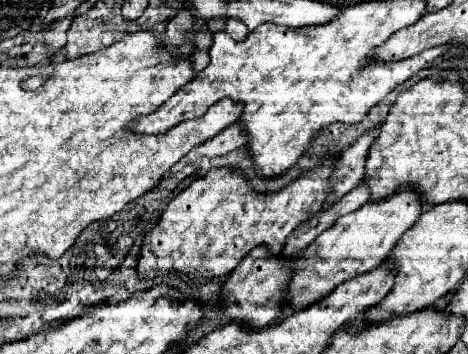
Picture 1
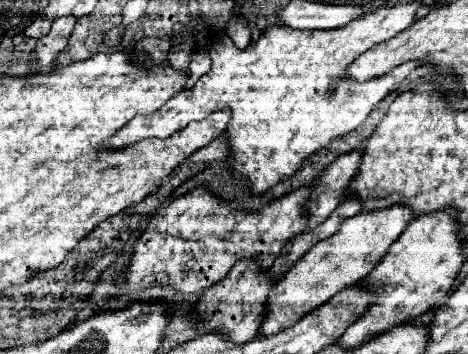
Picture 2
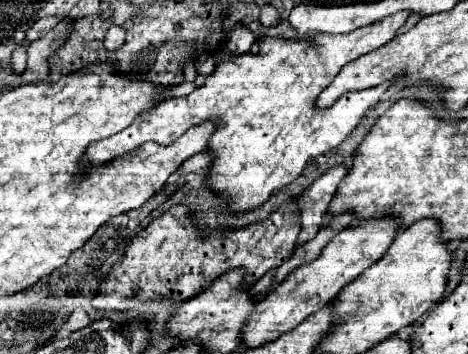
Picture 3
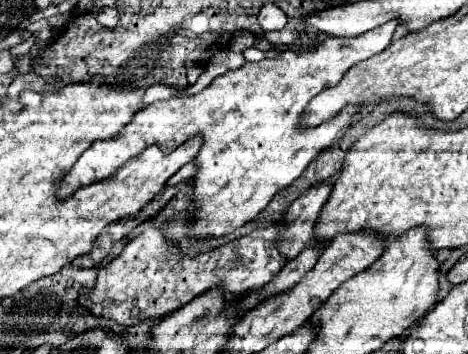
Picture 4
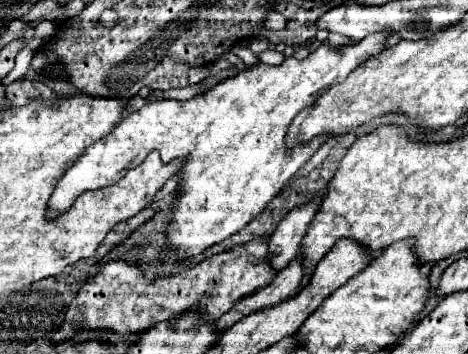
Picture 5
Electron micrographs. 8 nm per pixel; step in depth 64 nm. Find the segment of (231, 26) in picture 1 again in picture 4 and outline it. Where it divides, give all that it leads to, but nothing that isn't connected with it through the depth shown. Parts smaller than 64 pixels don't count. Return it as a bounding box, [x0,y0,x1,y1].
[232,32,254,52]

